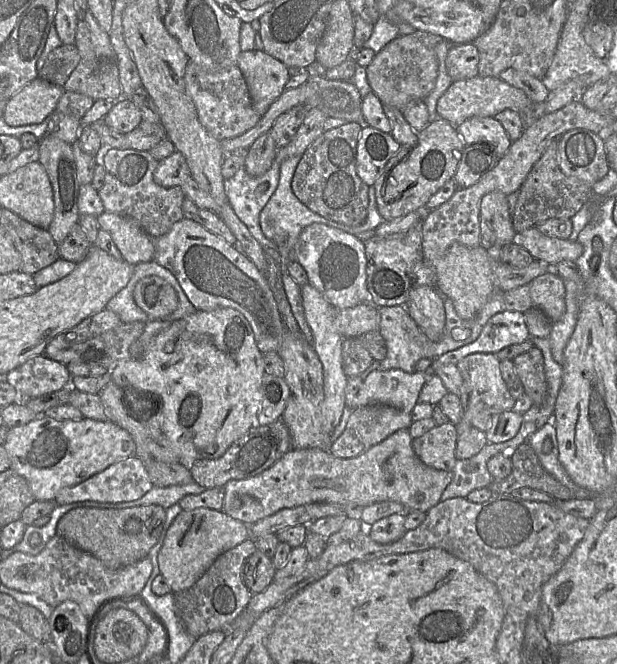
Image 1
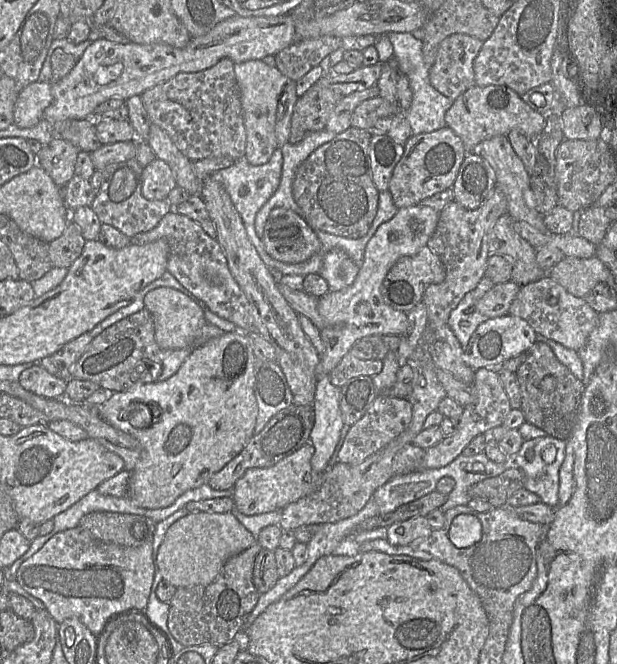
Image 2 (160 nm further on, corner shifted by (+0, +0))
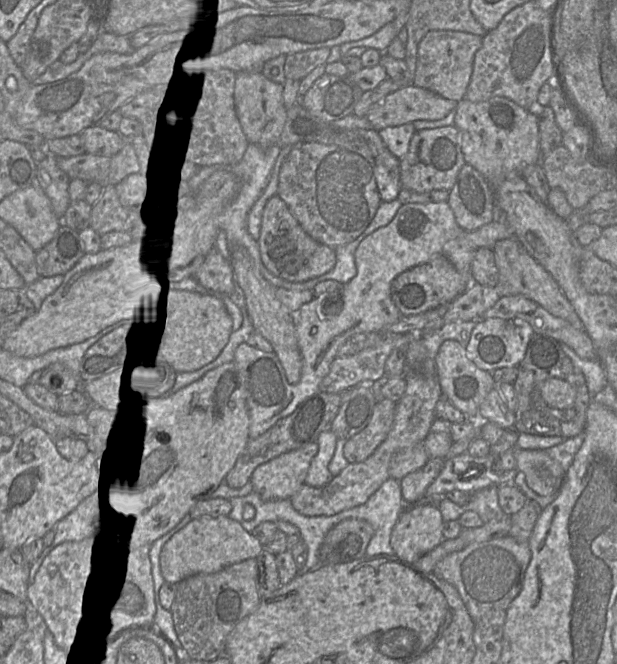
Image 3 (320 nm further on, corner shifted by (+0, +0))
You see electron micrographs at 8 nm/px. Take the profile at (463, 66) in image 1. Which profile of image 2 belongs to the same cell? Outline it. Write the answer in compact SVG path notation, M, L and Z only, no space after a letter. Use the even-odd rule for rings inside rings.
M452 34L439 44L435 61L429 67L430 84L442 95L455 100L467 89L475 85L473 61L478 55L483 41L465 34Z

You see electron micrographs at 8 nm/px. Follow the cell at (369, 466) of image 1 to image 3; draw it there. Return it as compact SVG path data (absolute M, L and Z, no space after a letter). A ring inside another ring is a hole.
M313 442L259 465L255 468L249 480L252 483L253 492L258 494L263 501L290 499L303 485L310 461L317 451L318 444Z

